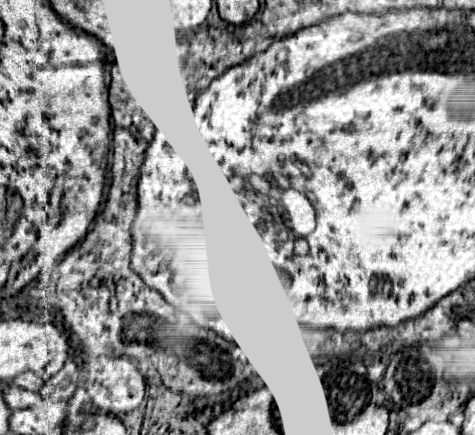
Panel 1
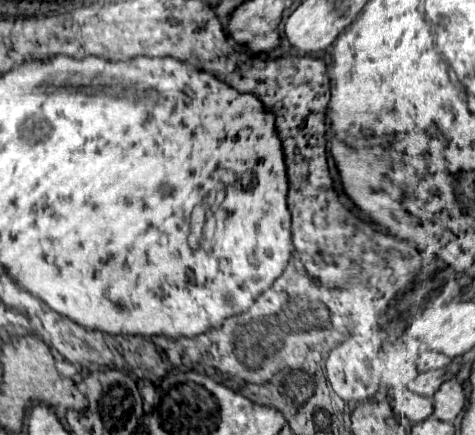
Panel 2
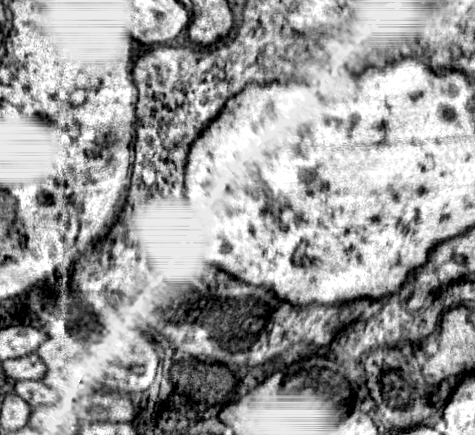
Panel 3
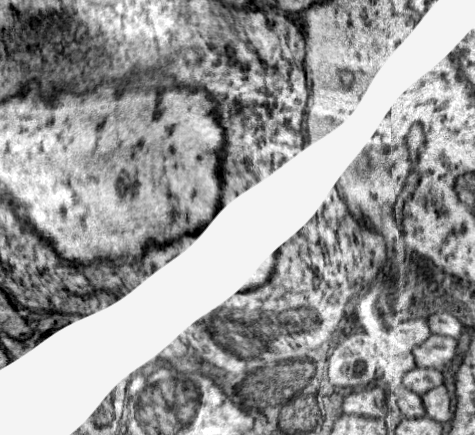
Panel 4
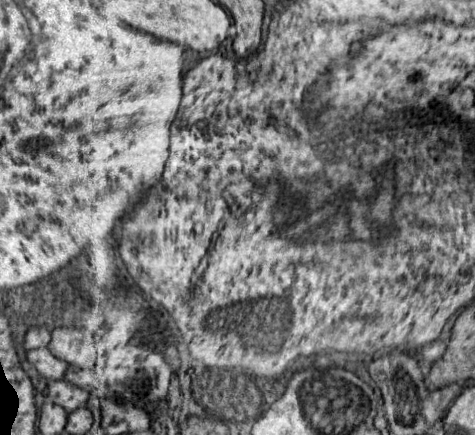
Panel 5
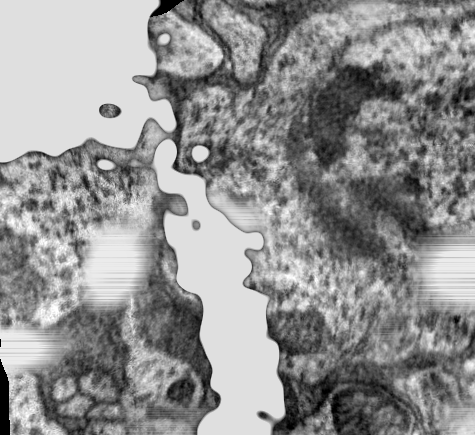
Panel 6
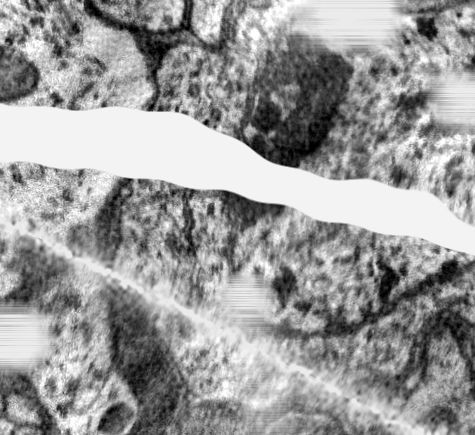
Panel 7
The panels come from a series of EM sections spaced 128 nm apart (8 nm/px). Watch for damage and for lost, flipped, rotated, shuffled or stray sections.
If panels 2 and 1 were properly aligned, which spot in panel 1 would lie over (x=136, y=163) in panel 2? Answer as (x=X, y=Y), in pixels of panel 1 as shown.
(x=358, y=147)

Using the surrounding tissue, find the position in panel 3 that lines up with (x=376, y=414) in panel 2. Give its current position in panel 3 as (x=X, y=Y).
(x=106, y=406)

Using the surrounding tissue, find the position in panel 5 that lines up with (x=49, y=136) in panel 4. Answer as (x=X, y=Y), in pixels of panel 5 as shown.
(x=413, y=153)

